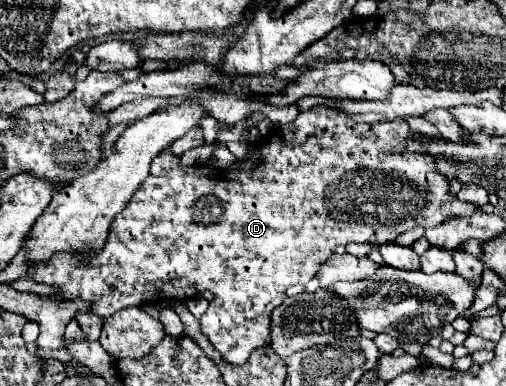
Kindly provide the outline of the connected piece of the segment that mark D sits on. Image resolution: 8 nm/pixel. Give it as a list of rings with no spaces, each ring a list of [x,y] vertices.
[[[314,106],[308,112],[300,112],[298,118],[292,124],[286,124],[278,128],[278,132],[268,136],[268,142],[260,142],[260,148],[252,148],[248,160],[242,164],[240,172],[230,172],[230,170],[220,170],[214,166],[184,166],[180,164],[178,158],[172,158],[168,154],[168,146],[164,152],[160,152],[152,160],[150,176],[144,180],[140,190],[134,192],[130,198],[128,206],[116,216],[110,228],[110,238],[102,252],[96,252],[88,256],[84,262],[78,262],[76,256],[72,254],[56,254],[52,262],[44,262],[44,266],[36,266],[30,278],[46,284],[56,284],[62,290],[62,298],[82,298],[92,302],[92,312],[98,314],[100,318],[112,316],[116,310],[124,310],[124,306],[140,306],[144,302],[152,302],[158,298],[190,298],[198,292],[210,290],[214,294],[214,300],[210,302],[210,308],[202,314],[200,324],[202,324],[202,334],[208,338],[208,342],[214,346],[214,350],[220,354],[220,358],[232,366],[242,366],[248,362],[250,354],[258,348],[270,346],[270,320],[272,320],[272,310],[278,308],[284,302],[284,292],[290,284],[302,284],[310,282],[320,266],[334,254],[336,246],[346,246],[350,242],[356,244],[384,244],[384,242],[394,242],[400,234],[422,226],[422,228],[434,228],[440,226],[440,222],[446,222],[448,218],[466,218],[468,214],[476,212],[476,204],[458,200],[456,194],[450,192],[450,180],[436,170],[434,156],[424,150],[422,146],[422,134],[410,130],[410,126],[404,120],[394,120],[394,122],[378,122],[378,124],[358,124],[352,122],[342,110],[332,110],[332,106]]]

